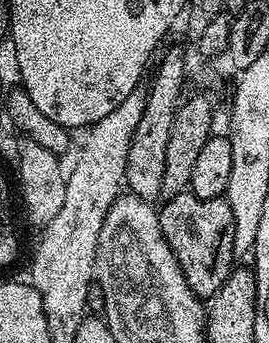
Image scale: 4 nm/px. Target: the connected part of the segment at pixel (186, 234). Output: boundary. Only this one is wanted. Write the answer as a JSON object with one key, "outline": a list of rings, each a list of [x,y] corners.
{"outline":[[[184,191],[165,201],[160,206],[159,216],[163,235],[183,271],[183,279],[187,279],[187,287],[197,297],[213,298],[235,265],[235,219],[226,198],[199,199]]]}

